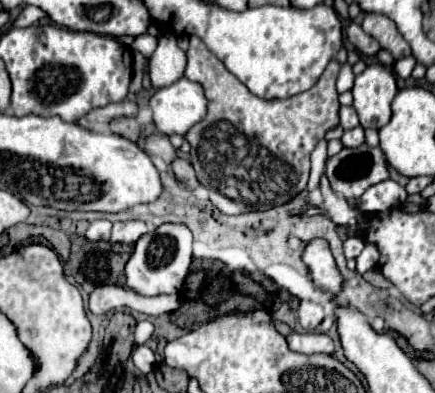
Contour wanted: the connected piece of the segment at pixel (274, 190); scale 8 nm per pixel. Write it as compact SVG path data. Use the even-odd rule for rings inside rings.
M191 35L189 39L191 39L191 45L187 49L189 61L187 61L185 77L203 87L209 107L207 107L207 117L189 129L185 139L191 143L191 165L195 167L201 185L207 187L209 199L225 215L263 211L263 209L271 209L275 205L287 203L291 197L295 197L307 187L309 153L331 127L339 125L341 105L339 105L339 95L335 91L335 79L339 75L341 65L333 59L323 71L323 75L319 77L319 81L309 91L303 91L289 99L267 101L253 95L233 73L229 73L227 67L207 49L207 45L199 41L199 37Z

